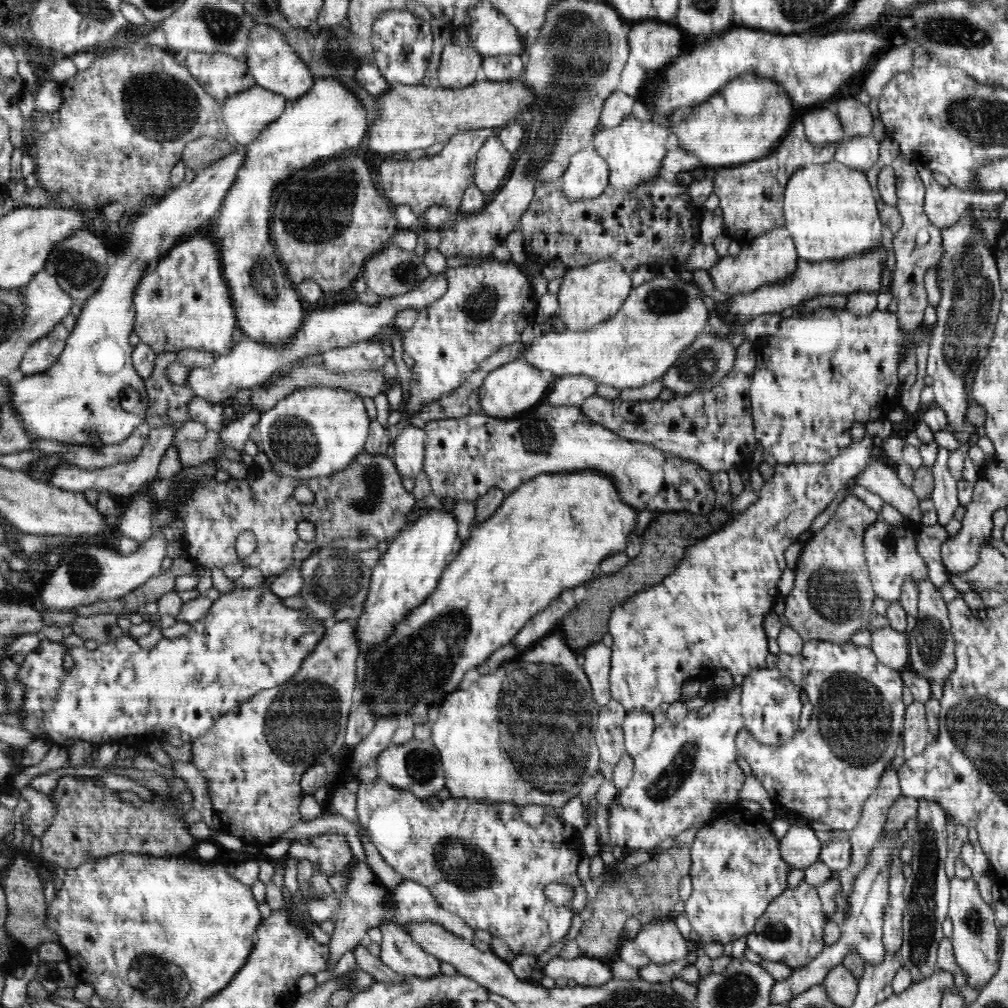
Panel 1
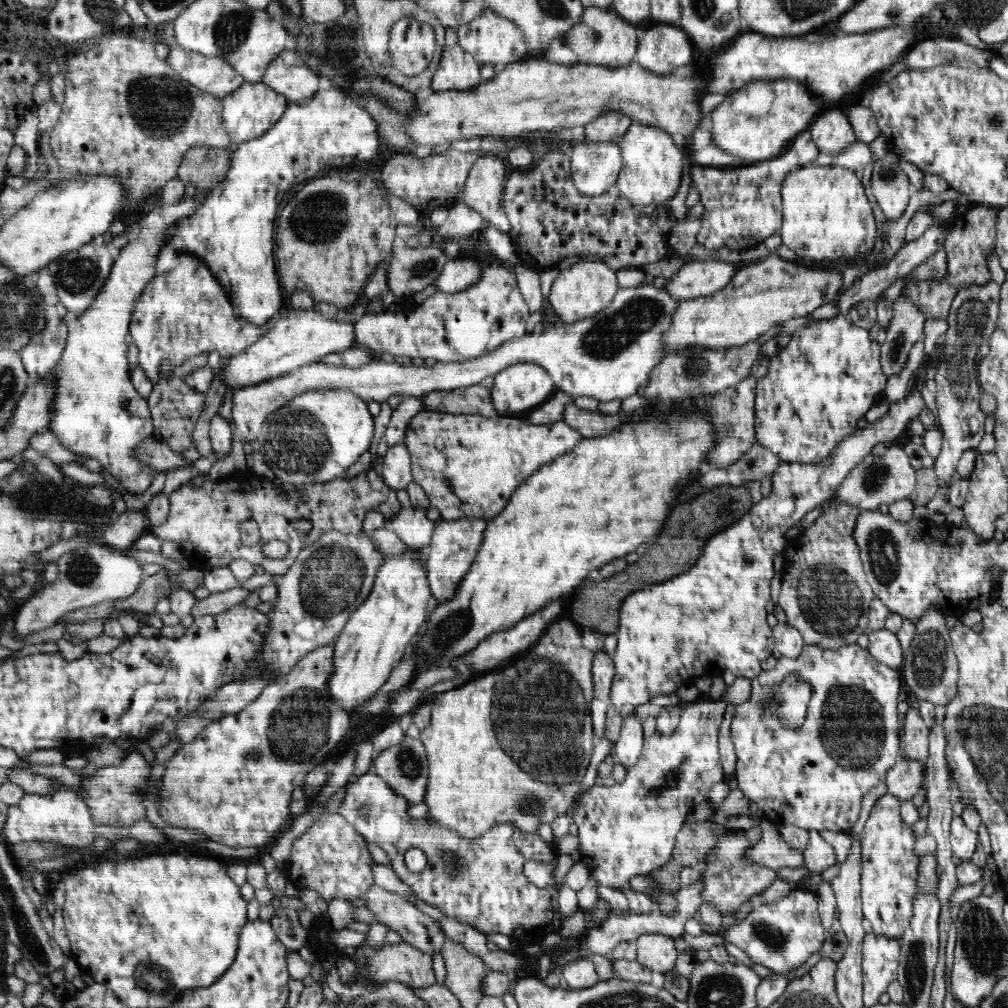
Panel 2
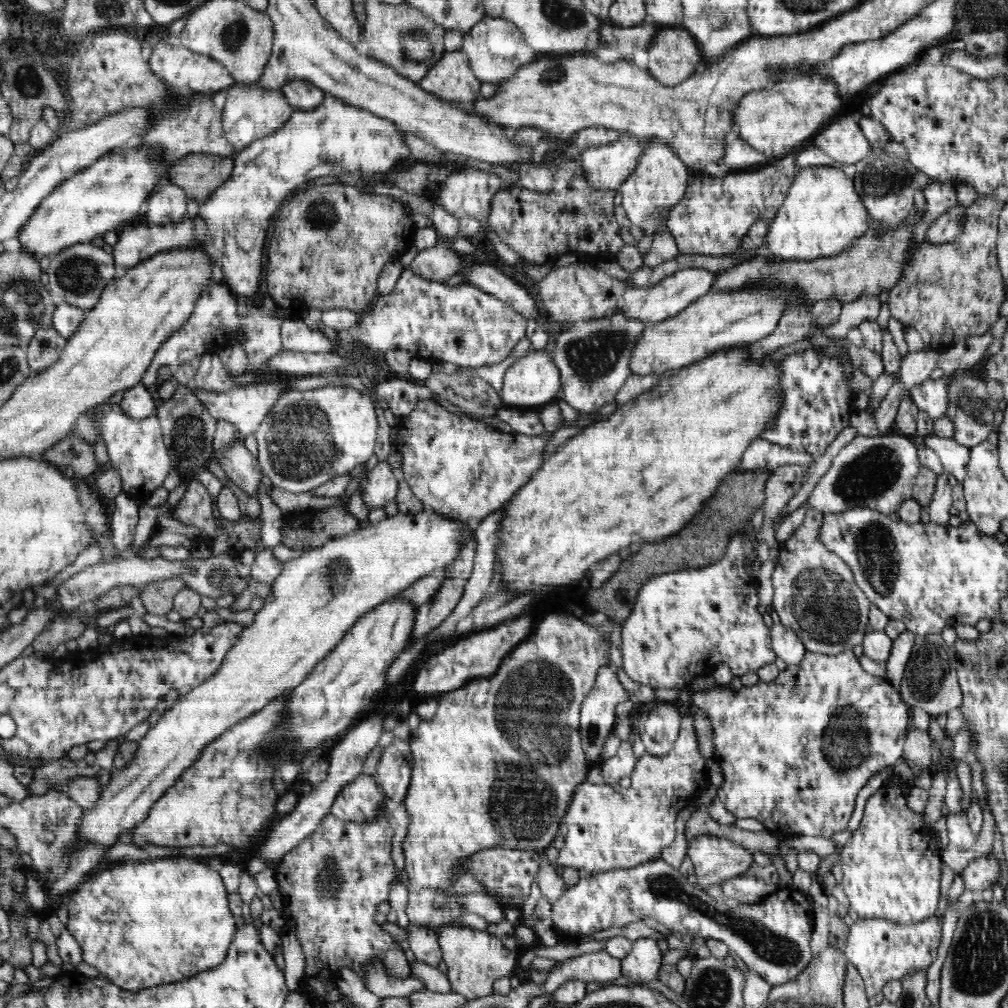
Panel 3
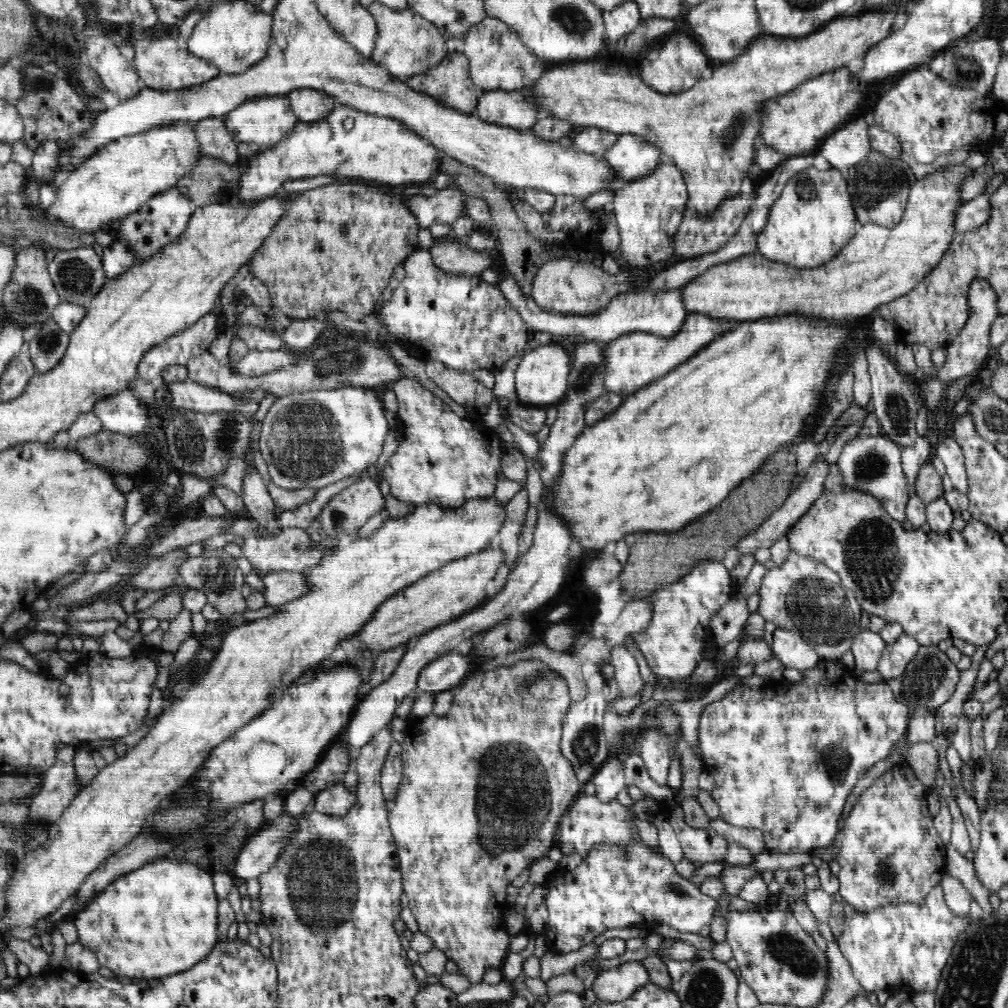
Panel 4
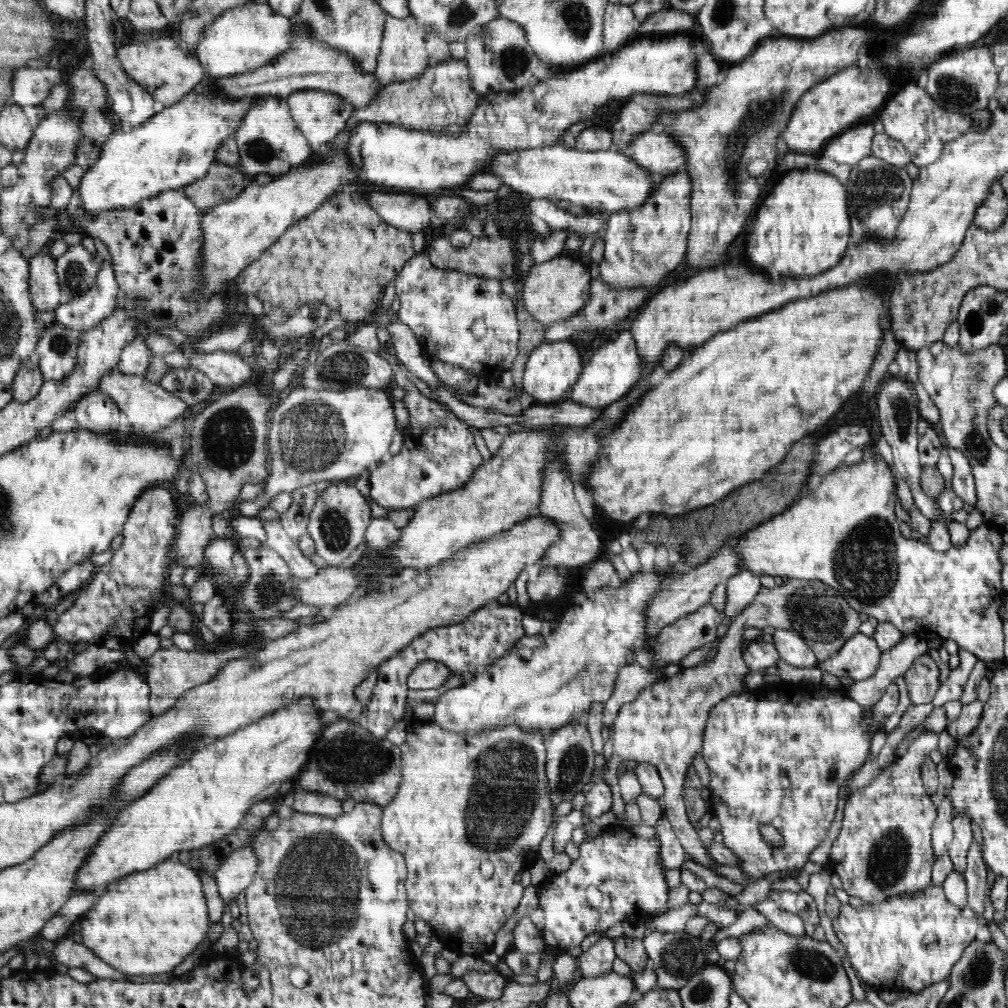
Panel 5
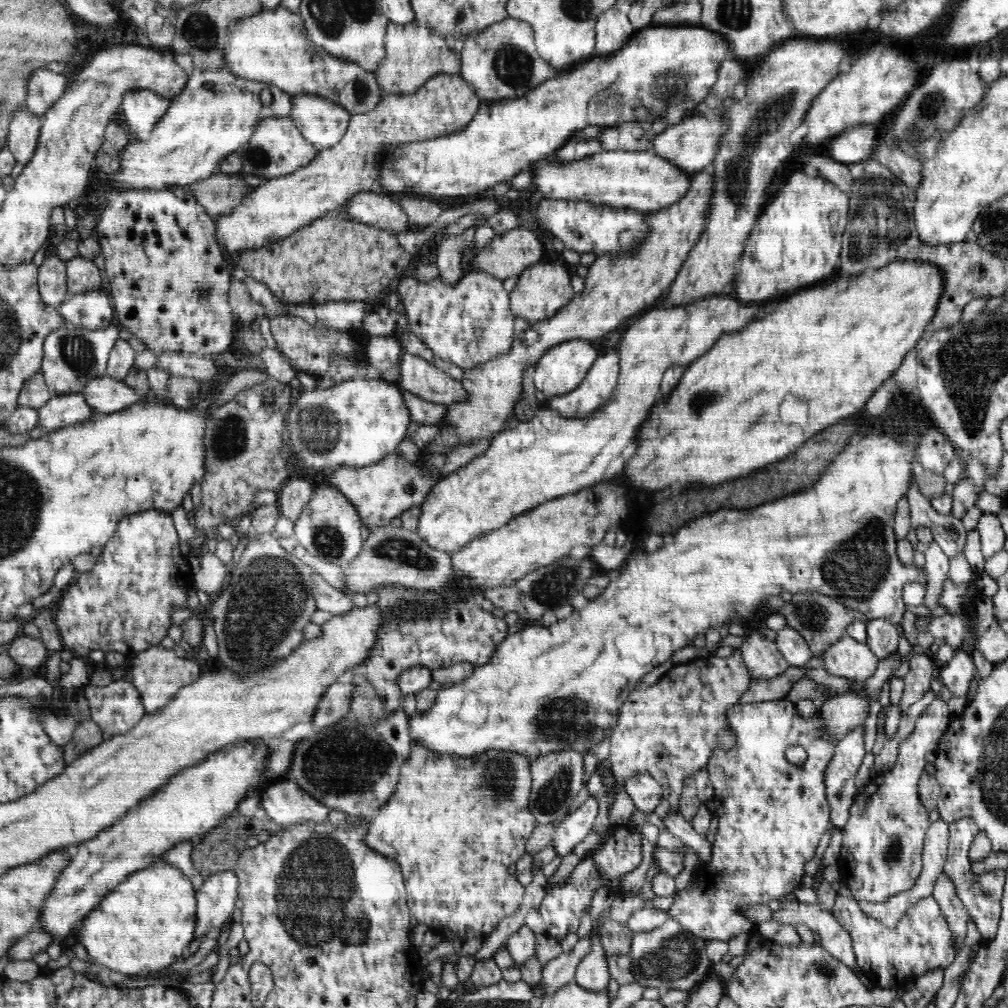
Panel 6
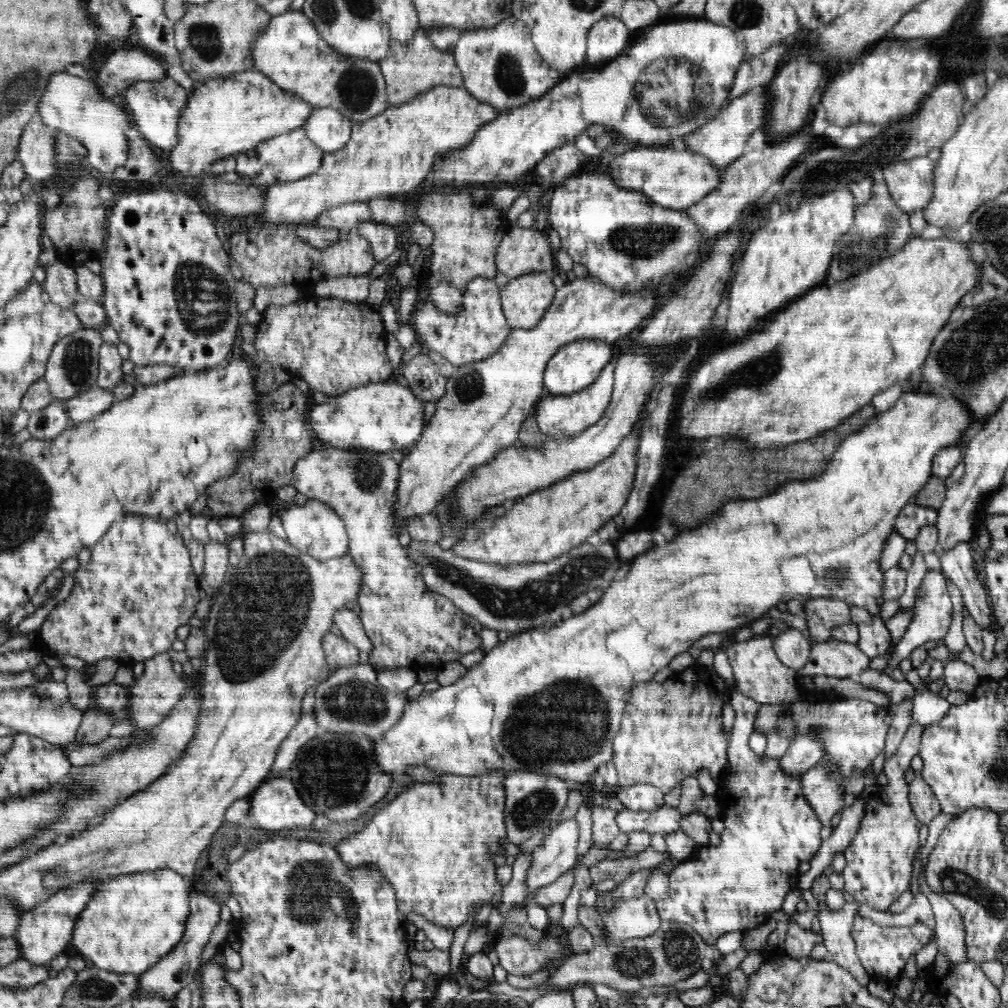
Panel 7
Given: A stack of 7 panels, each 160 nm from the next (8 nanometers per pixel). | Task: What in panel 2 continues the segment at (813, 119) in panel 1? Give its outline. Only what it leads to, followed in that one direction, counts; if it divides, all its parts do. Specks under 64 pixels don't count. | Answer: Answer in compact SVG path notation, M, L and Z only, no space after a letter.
M844 108L816 117L809 131L819 152L842 154L848 144L857 141Z

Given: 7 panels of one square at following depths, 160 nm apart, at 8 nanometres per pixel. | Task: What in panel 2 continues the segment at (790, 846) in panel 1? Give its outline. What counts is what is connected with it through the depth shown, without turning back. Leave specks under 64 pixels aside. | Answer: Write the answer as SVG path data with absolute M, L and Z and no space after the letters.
M766 821L761 828L761 840L745 853L752 863L763 865L776 872L780 868L800 869L805 866L803 853L792 849L782 839L776 826Z

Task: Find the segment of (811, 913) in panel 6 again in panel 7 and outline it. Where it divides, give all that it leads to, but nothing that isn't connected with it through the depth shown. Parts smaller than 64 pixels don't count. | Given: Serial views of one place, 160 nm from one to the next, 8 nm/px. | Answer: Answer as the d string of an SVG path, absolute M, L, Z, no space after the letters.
M853 900L840 910L823 910L816 916L821 926L823 945L829 953L828 958L845 968L861 985L866 986L871 976L862 966L856 953L856 943L852 937L852 921L862 902Z

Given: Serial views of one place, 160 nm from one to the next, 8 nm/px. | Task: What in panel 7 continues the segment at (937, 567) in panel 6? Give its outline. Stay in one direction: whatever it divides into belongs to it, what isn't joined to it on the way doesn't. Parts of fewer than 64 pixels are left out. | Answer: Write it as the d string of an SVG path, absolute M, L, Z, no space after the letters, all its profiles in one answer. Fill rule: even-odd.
M928 569L918 589L912 620L910 620L902 640L894 646L892 656L888 658L888 666L884 668L882 673L891 675L895 668L900 668L898 664L903 658L910 658L914 648L923 646L923 644L930 642L930 640L937 642L944 638L950 628L950 624L952 624L952 602L948 593L947 582L940 572ZM810 728L806 736L798 736L778 759L778 764L785 774L803 775L826 756L821 740L817 738L817 728Z

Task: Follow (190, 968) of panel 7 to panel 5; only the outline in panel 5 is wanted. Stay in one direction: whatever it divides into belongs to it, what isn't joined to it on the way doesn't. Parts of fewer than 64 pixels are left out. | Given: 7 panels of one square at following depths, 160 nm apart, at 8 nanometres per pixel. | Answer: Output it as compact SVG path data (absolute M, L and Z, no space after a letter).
M252 846L232 852L213 877L218 885L218 892L225 906L234 901L238 894L248 887L258 868L258 859Z

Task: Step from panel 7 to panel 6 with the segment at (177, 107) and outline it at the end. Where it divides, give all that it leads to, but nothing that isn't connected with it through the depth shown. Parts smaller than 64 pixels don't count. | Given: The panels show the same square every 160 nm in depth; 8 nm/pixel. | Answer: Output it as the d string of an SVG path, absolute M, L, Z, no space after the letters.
M132 89L122 96L121 108L128 130L146 137L165 116L172 100L148 89Z

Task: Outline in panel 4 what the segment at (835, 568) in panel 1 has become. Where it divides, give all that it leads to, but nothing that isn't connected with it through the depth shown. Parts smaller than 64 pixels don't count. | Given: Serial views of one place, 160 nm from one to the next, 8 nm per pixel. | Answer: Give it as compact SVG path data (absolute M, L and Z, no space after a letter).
M790 550L787 560L781 567L774 566L766 571L759 594L758 614L763 616L765 622L773 622L777 628L796 631L822 659L839 660L846 650L850 650L855 636L864 630L860 625L860 615L863 611L860 603L856 601L854 593L843 585L839 574L825 564L796 554L793 550Z

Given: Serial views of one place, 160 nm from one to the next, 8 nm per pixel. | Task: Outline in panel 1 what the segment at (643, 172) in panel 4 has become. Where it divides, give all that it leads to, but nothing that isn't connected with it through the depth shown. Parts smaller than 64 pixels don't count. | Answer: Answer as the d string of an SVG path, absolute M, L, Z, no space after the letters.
M592 146L571 156L561 176L564 195L570 200L584 200L600 196L609 185L608 163Z

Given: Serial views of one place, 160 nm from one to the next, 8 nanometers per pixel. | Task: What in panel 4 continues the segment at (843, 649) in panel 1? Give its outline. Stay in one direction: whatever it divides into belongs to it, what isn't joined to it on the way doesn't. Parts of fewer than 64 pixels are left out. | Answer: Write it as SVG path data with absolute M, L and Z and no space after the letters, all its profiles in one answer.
M821 659L810 670L802 671L803 679L790 682L790 686L779 688L768 684L764 690L752 690L746 686L736 686L720 700L710 702L702 708L698 724L698 740L701 748L704 770L712 774L714 788L711 795L720 807L720 819L738 828L756 828L762 831L766 849L774 853L812 853L813 849L830 846L838 832L838 821L843 814L846 799L852 788L864 773L876 762L886 758L894 744L901 744L905 737L911 710L896 700L888 683L863 683L856 679L853 669L848 669L840 660Z

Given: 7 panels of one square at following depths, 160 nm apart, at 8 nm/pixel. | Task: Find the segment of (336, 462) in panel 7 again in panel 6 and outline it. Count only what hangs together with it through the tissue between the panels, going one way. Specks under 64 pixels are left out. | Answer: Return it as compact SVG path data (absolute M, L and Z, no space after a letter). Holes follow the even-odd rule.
M393 454L386 461L372 466L340 466L334 472L319 474L315 478L318 481L316 484L329 485L347 496L357 510L361 524L372 532L376 526L390 526L392 520L400 517L407 509L420 506L431 488L442 478L442 474L425 474L416 462L413 464ZM394 585L378 587L375 590L377 608L385 614L384 621L377 630L377 641L365 660L367 680L380 693L386 709L392 714L403 702L403 694L397 680L409 668L424 666L430 669L443 669L466 661L473 665L486 664L496 647L508 636L508 625L504 618L494 617L490 611L483 610L472 598L458 602L444 602L436 597L435 591L407 589ZM401 605L442 605L444 613L434 613L429 617L410 617L400 609Z

